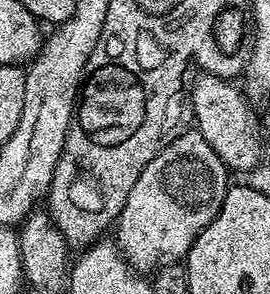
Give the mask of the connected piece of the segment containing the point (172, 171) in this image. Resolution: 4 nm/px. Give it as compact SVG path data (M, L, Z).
M181 134L167 142L146 165L118 217L116 245L131 270L154 272L160 266L182 262L196 236L212 224L220 204L224 204L228 189L226 165L201 134Z

